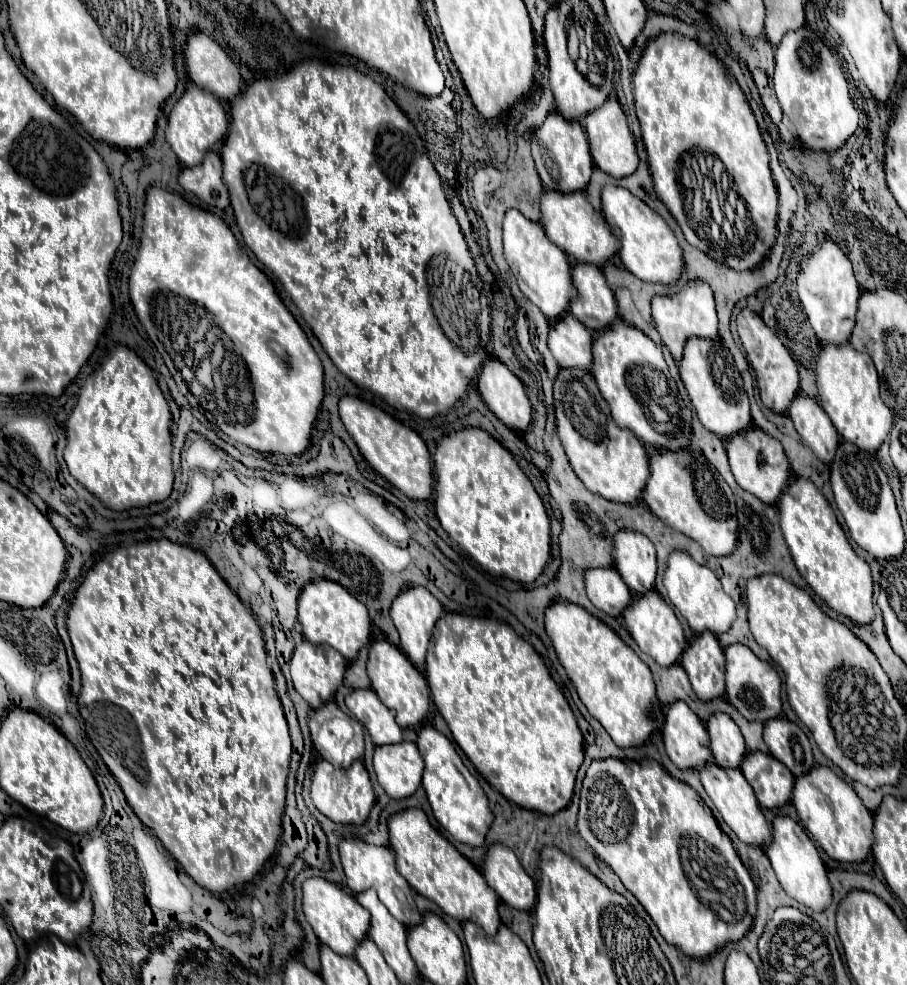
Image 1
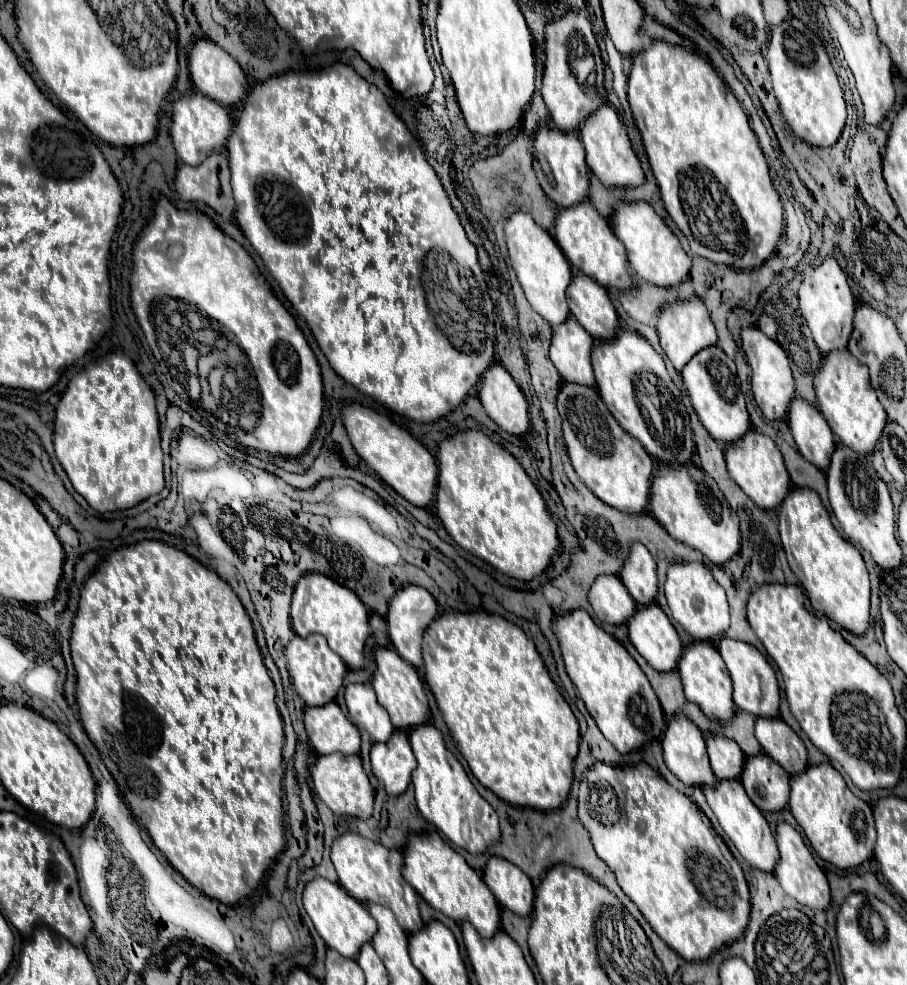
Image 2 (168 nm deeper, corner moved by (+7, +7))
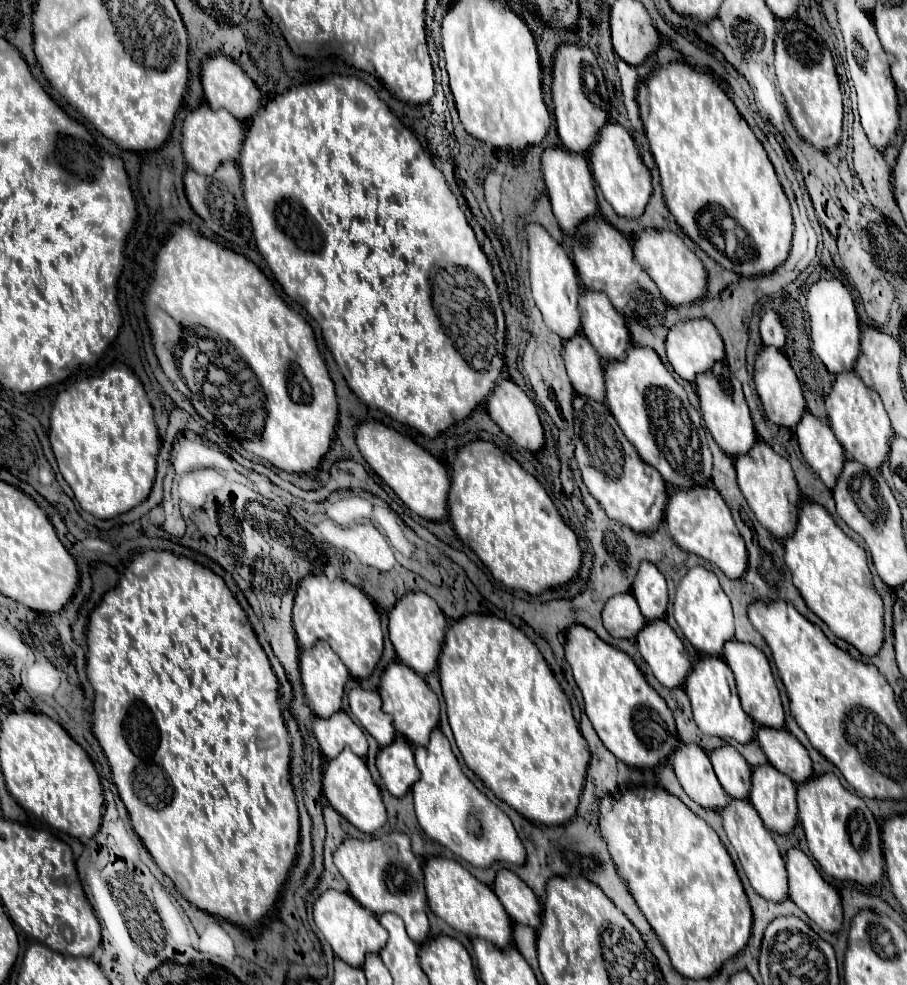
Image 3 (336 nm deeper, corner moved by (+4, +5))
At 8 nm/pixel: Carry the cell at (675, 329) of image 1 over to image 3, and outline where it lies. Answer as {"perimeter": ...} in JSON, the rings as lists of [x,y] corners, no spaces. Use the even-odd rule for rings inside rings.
{"perimeter":[[[694,318],[694,320],[686,320],[686,322],[680,322],[678,326],[670,328],[670,332],[666,336],[666,352],[668,352],[668,360],[674,368],[674,372],[680,378],[694,384],[696,376],[700,372],[710,370],[714,362],[720,362],[724,358],[724,342],[710,320]]]}

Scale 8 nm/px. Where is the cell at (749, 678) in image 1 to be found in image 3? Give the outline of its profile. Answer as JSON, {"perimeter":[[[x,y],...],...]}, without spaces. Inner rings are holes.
{"perimeter":[[[730,640],[724,644],[724,660],[734,672],[740,702],[746,714],[750,714],[760,726],[770,726],[770,728],[784,728],[784,708],[780,702],[780,692],[776,686],[776,680],[772,676],[768,658],[752,644],[744,644],[738,640]]]}

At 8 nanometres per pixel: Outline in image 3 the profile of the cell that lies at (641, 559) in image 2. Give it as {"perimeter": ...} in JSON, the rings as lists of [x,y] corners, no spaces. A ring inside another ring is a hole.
{"perimeter":[[[650,562],[640,564],[632,594],[648,622],[664,618],[668,608],[668,588],[664,576],[654,564]]]}

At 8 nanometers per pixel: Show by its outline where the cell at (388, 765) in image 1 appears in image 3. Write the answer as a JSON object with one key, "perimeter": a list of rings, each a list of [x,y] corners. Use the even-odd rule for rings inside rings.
{"perimeter":[[[396,738],[390,746],[382,748],[376,758],[376,766],[392,796],[404,796],[410,790],[410,784],[418,780],[414,748],[404,738]]]}

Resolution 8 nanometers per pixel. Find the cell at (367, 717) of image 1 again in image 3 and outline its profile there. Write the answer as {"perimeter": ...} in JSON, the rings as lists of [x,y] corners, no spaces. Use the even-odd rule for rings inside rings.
{"perimeter":[[[354,688],[350,690],[348,700],[350,700],[350,710],[358,718],[360,726],[366,728],[378,740],[380,746],[388,746],[394,740],[396,732],[390,716],[382,712],[382,700],[378,692]]]}

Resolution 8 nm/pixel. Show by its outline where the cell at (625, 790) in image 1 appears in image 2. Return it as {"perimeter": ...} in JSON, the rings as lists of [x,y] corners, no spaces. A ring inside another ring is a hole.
{"perimeter":[[[595,762],[585,774],[583,780],[579,784],[579,820],[583,822],[583,826],[587,828],[591,842],[595,846],[597,856],[611,868],[611,872],[615,874],[621,890],[637,904],[637,908],[641,910],[641,914],[647,918],[647,922],[651,924],[651,928],[659,934],[659,938],[663,938],[663,942],[667,942],[667,946],[671,946],[679,956],[683,956],[685,960],[707,960],[715,950],[719,950],[723,944],[735,942],[747,928],[747,920],[749,920],[749,888],[743,876],[741,866],[737,864],[737,860],[727,852],[727,848],[723,844],[719,844],[715,832],[703,822],[703,812],[699,810],[699,806],[687,798],[683,792],[675,790],[659,772],[655,772],[647,762],[641,762],[637,766],[611,766],[607,762]]]}

